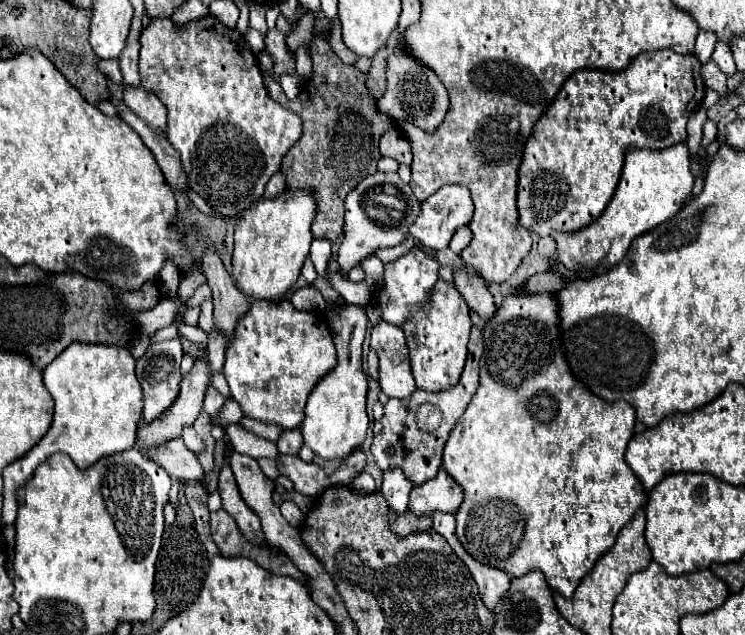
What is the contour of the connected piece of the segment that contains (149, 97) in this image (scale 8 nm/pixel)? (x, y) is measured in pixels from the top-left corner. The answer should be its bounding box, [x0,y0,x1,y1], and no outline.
[123,86,167,134]

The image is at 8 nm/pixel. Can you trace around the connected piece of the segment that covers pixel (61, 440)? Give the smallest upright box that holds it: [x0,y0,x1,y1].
[3,344,143,526]

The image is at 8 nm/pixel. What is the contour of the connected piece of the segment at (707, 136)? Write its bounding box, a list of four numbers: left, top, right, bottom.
[701,119,717,147]

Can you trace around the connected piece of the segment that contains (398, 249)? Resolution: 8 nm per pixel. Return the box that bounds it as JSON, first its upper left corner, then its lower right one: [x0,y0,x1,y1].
[373,236,415,264]

